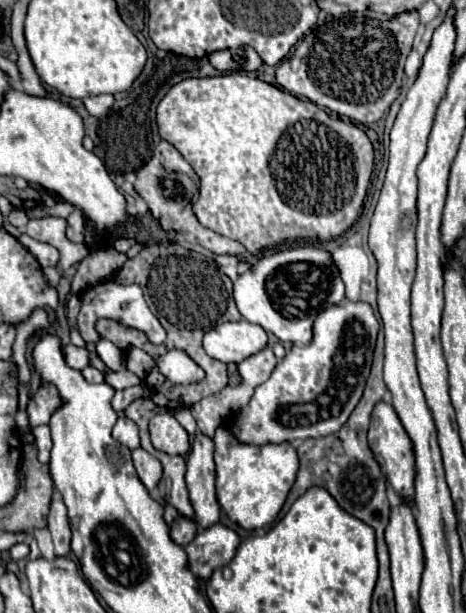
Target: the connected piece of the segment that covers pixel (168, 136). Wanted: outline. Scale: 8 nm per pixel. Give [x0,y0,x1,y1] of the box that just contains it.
[156,73,374,255]

